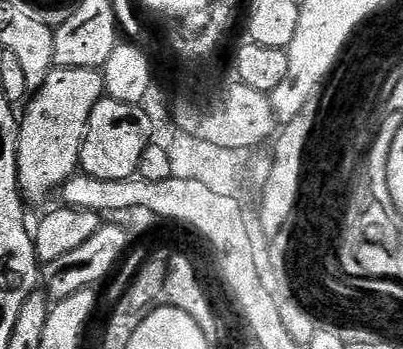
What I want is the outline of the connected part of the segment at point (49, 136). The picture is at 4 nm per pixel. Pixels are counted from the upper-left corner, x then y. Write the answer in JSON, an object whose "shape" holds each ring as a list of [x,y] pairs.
{"shape":[[[89,68],[52,69],[51,75],[26,103],[19,124],[19,188],[24,199],[43,198],[51,189],[62,188],[80,169],[79,153],[87,134],[89,116],[104,97],[103,75]]]}

